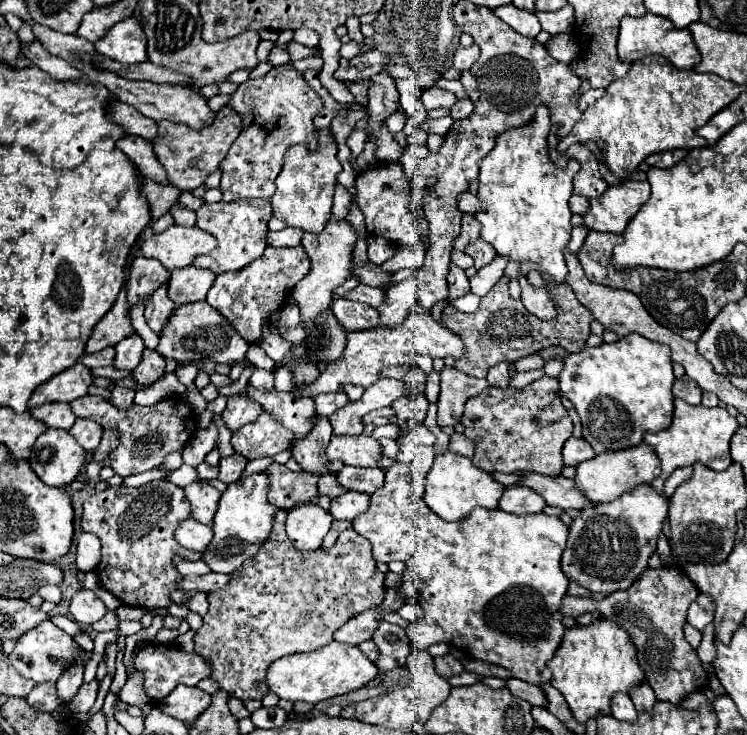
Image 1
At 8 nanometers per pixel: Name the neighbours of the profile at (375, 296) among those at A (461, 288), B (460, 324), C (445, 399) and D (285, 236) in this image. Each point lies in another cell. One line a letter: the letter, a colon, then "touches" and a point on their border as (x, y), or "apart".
A: apart
B: apart
C: apart
D: apart

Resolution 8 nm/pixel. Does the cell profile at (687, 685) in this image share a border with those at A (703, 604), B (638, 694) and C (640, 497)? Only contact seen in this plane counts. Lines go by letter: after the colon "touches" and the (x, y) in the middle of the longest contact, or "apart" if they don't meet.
A: touches (689, 606)
B: touches (651, 688)
C: touches (630, 584)

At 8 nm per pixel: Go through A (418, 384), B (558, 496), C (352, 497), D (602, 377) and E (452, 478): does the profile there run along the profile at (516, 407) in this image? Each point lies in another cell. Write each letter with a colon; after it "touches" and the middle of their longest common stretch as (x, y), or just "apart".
A: apart
B: touches (540, 473)
C: apart
D: touches (559, 386)
E: touches (479, 467)

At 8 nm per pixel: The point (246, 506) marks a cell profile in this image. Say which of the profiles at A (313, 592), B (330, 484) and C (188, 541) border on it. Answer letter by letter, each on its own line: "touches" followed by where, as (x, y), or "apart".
A: touches (260, 546)
B: apart
C: touches (210, 540)

